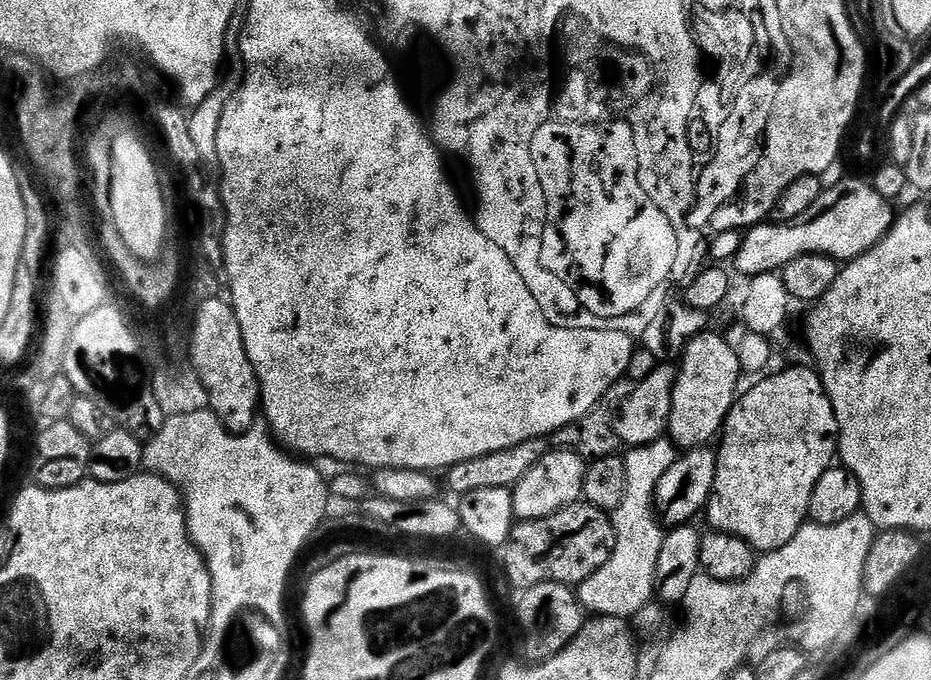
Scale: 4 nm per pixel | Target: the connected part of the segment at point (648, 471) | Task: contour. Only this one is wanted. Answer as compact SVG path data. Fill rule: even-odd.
M661 438L649 444L629 447L623 453L626 466L626 494L622 502L611 513L612 525L616 531L616 545L611 558L579 585L578 599L581 607L593 615L631 619L640 609L649 605L655 597L656 567L658 553L666 532L658 519L656 491L662 474L674 466L678 449L671 439Z

